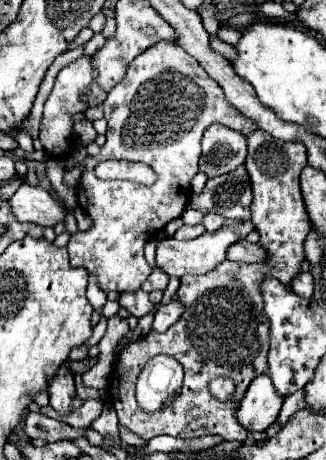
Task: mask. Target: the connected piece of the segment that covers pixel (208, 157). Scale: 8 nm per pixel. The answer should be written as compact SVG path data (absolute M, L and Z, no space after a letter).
M210 125L202 137L200 171L218 177L234 171L246 159L246 137L224 125Z

